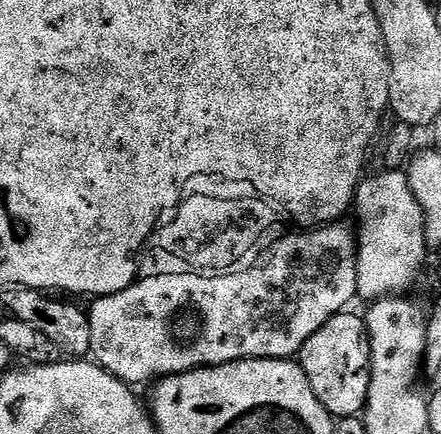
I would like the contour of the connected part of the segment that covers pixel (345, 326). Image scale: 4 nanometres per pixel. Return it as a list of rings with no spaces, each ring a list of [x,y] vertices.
[[[353,310],[337,312],[307,342],[299,353],[301,369],[315,390],[315,398],[323,402],[330,416],[356,416],[365,407],[369,389],[369,366],[371,350],[364,315],[356,316]]]

